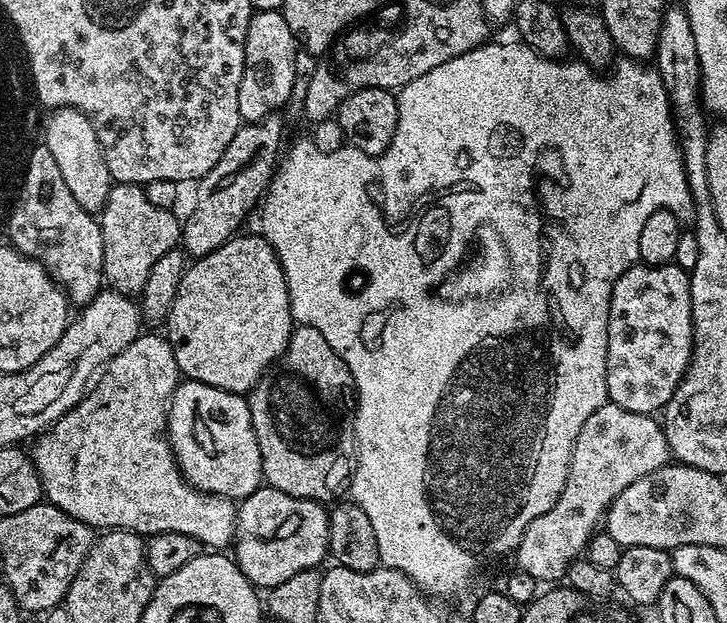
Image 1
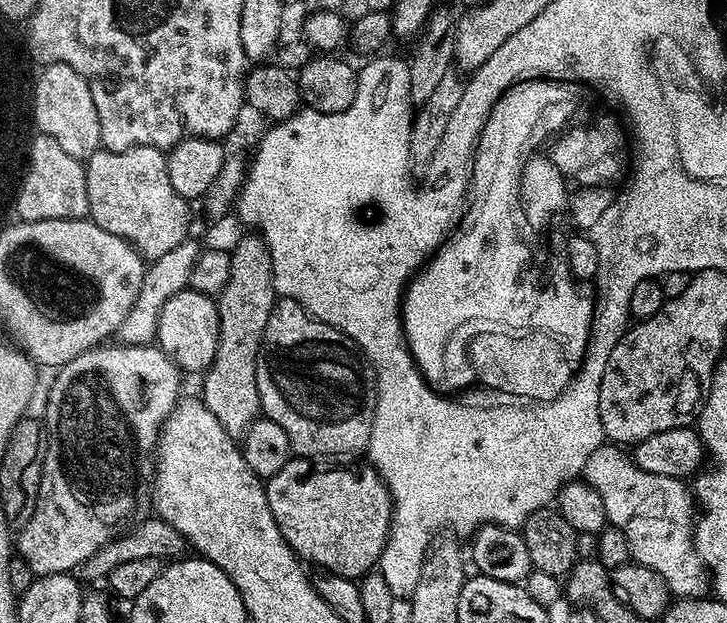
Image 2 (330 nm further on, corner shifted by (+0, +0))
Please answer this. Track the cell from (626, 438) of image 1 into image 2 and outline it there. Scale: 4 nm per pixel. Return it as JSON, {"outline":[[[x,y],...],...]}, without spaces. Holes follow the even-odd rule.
{"outline":[[[605,442],[600,445],[590,458],[586,458],[586,466],[582,473],[584,483],[596,491],[602,498],[604,514],[609,525],[621,528],[628,543],[628,555],[635,563],[646,566],[666,582],[669,593],[676,598],[700,598],[709,591],[710,577],[708,569],[700,561],[694,545],[694,500],[684,489],[685,481],[674,476],[662,474],[646,474],[636,467],[631,459],[623,456],[619,447]]]}

